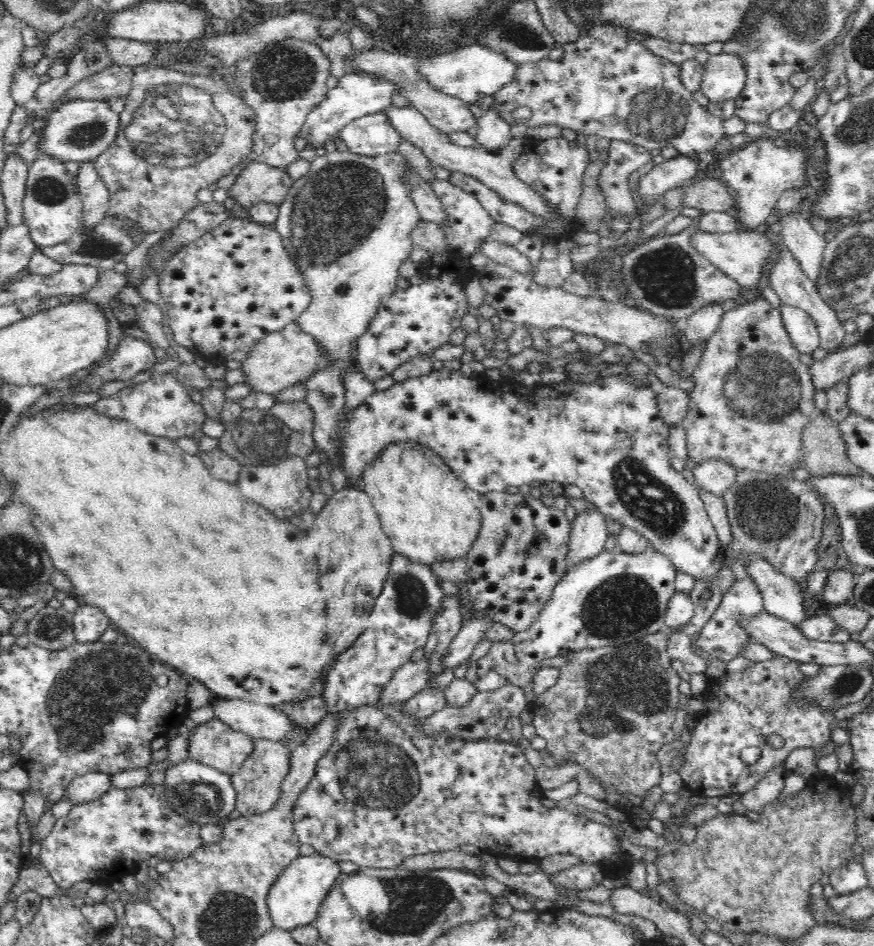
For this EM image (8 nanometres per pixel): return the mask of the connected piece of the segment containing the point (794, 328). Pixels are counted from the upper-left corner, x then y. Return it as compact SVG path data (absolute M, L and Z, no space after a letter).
M781 304L780 310L791 343L802 354L812 354L819 346L819 330L812 315L804 309Z

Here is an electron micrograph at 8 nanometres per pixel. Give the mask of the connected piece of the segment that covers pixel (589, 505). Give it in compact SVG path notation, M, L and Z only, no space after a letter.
M586 501L584 509L573 520L571 551L568 552L568 568L586 557L605 549L609 536L609 518L592 502Z

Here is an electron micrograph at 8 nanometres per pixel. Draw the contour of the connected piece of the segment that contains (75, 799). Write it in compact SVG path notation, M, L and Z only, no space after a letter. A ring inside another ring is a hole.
M89 772L84 776L78 776L70 786L67 787L66 798L72 800L72 804L95 799L108 792L114 787L113 774L107 772Z

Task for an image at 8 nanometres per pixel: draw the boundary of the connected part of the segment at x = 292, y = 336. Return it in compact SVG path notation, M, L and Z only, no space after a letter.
M292 322L252 345L251 351L241 362L244 384L250 388L251 393L275 395L282 392L285 387L302 383L320 364L320 360L319 352L317 352L313 340L297 330L295 323Z

